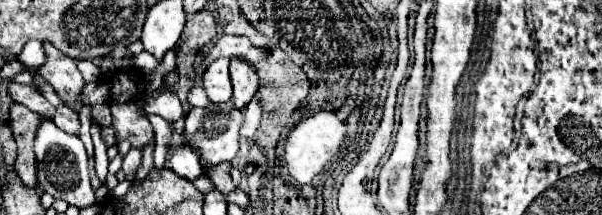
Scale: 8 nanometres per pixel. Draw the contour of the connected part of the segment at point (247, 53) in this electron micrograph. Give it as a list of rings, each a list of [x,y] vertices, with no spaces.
[[[223,35],[223,37],[219,37],[219,39],[211,45],[211,49],[205,53],[203,65],[209,65],[209,63],[213,63],[213,61],[219,59],[219,57],[227,57],[227,59],[239,57],[239,59],[245,59],[247,63],[253,65],[253,63],[261,61],[265,55],[267,55],[267,53],[261,51],[261,49],[257,49],[257,47],[253,47],[247,37]]]

